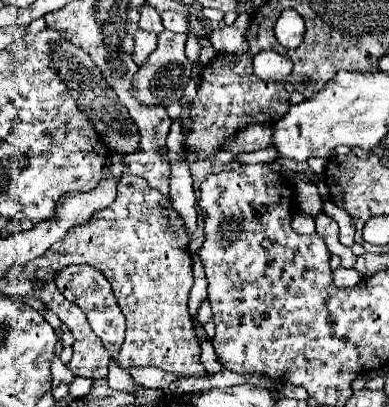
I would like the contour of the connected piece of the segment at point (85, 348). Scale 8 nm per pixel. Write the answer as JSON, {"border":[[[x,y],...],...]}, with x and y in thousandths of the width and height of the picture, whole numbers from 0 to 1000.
{"border":[[[190,759],[180,764],[180,799],[175,808],[195,823],[190,838],[190,872],[180,892],[170,897],[190,921],[226,926],[226,931],[257,931],[278,921],[278,897],[283,897],[283,872],[252,838],[252,828],[237,813],[201,813],[201,769]]]}

